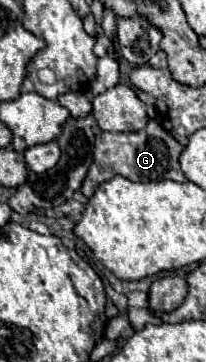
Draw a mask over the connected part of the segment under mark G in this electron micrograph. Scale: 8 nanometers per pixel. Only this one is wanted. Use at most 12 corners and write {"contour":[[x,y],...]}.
{"contour":[[161,125],[97,133],[83,183],[185,181],[183,145]]}

